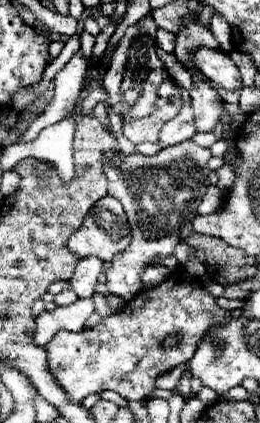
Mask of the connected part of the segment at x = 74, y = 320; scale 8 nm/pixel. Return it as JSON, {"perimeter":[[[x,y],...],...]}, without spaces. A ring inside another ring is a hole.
{"perimeter":[[[93,297],[89,299],[77,299],[71,305],[65,307],[57,307],[53,311],[43,311],[35,321],[37,321],[37,329],[35,329],[35,345],[45,347],[51,337],[61,331],[81,331],[87,317],[95,313],[95,303]]]}

